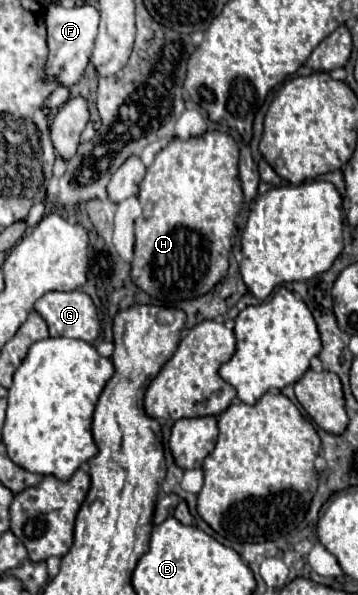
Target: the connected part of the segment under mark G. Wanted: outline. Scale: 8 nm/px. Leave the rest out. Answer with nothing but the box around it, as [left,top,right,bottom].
[35,290,99,342]

